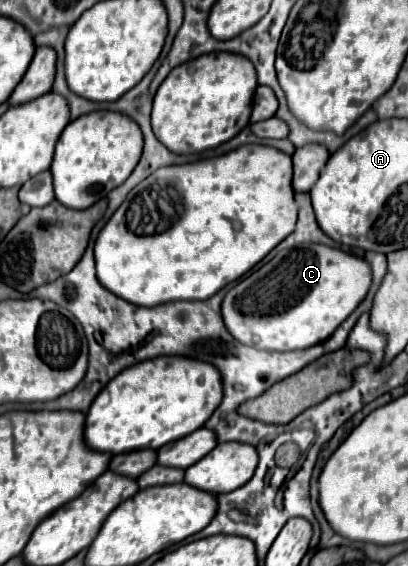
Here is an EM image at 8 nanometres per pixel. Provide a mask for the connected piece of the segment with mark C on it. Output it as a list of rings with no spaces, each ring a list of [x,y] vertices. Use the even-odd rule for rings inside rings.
[[[302,244],[292,250],[280,250],[262,268],[250,272],[236,286],[232,286],[222,302],[222,318],[228,332],[242,344],[272,352],[302,350],[324,342],[366,298],[370,284],[372,268],[364,258],[326,244]]]

